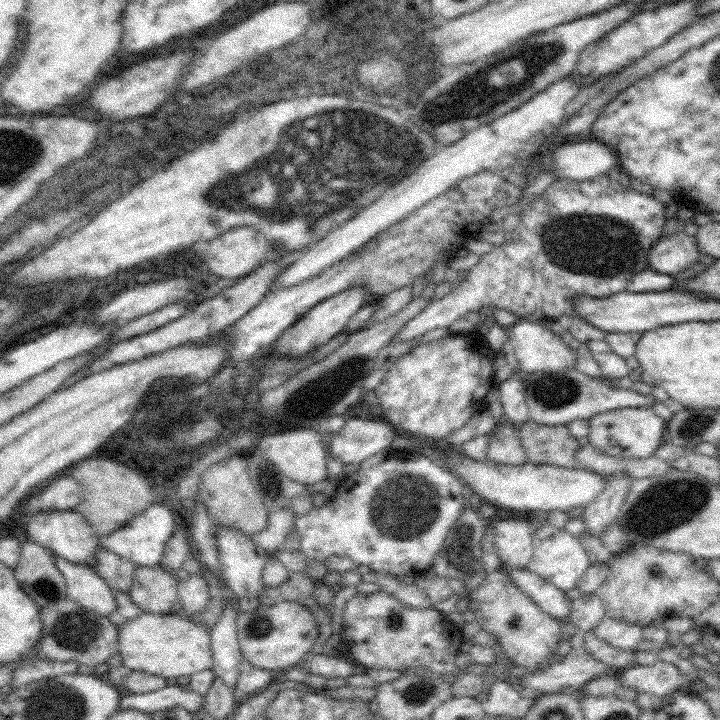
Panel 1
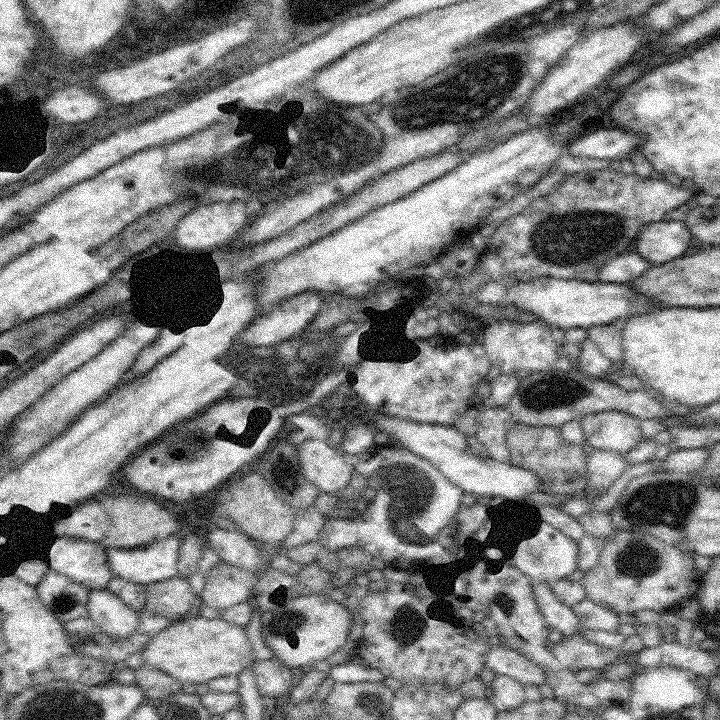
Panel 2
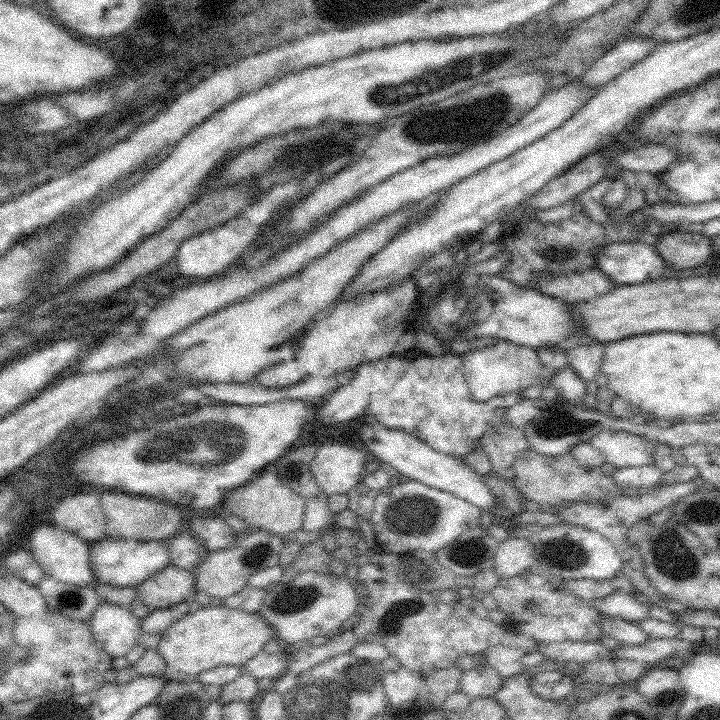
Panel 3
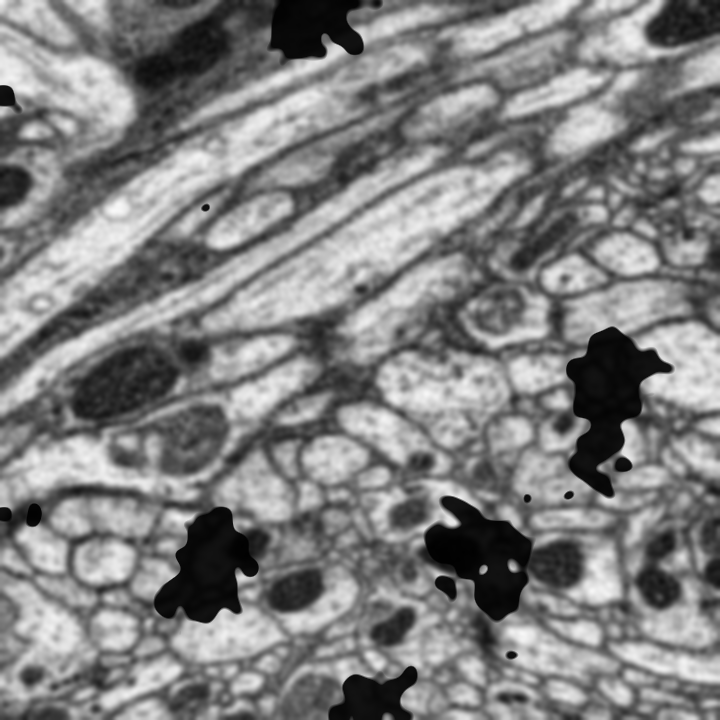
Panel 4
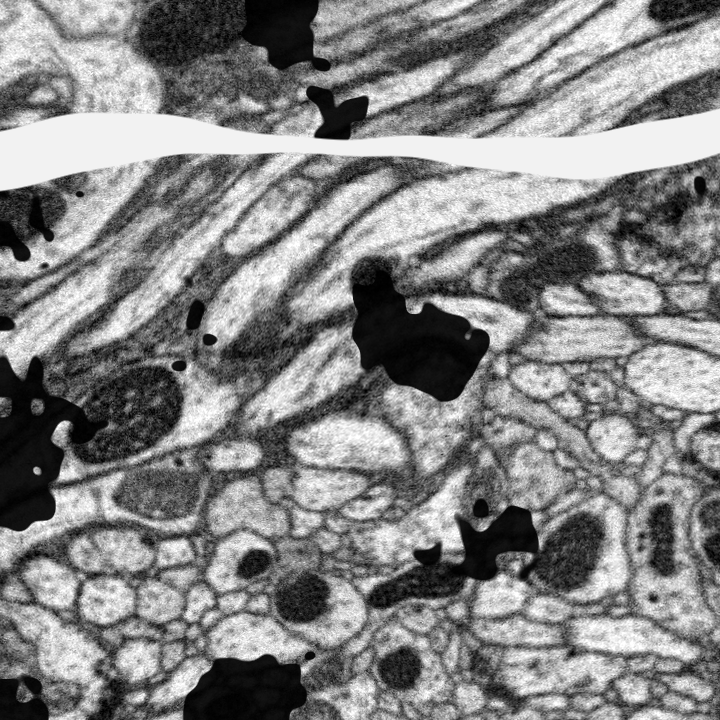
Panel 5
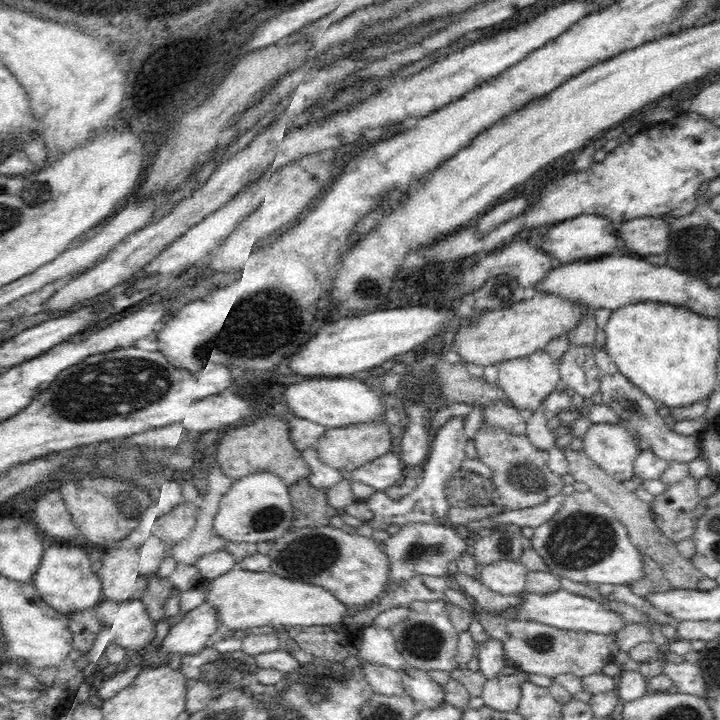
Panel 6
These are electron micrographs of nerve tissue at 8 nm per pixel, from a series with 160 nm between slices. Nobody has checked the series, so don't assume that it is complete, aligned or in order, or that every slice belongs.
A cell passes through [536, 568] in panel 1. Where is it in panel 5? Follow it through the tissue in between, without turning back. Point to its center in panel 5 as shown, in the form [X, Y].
[584, 551]

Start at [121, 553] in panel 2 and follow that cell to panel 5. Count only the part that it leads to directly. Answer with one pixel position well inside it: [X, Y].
[104, 601]

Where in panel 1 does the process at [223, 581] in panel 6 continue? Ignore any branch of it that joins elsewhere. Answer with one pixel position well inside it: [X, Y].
[167, 645]

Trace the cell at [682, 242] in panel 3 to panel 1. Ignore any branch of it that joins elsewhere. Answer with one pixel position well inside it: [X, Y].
[717, 240]

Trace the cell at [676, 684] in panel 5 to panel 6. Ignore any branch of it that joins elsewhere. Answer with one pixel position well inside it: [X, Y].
[687, 677]

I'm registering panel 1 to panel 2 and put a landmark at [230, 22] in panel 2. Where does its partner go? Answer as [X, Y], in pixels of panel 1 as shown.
[251, 27]

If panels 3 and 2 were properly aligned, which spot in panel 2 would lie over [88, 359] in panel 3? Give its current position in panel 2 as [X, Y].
[95, 369]

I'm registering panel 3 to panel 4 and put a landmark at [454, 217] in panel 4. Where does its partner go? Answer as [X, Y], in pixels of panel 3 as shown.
[426, 219]

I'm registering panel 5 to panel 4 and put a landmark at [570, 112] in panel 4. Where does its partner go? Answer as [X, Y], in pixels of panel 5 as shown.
[577, 96]

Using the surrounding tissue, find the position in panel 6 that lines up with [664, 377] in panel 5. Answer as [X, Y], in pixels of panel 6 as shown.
[650, 354]

